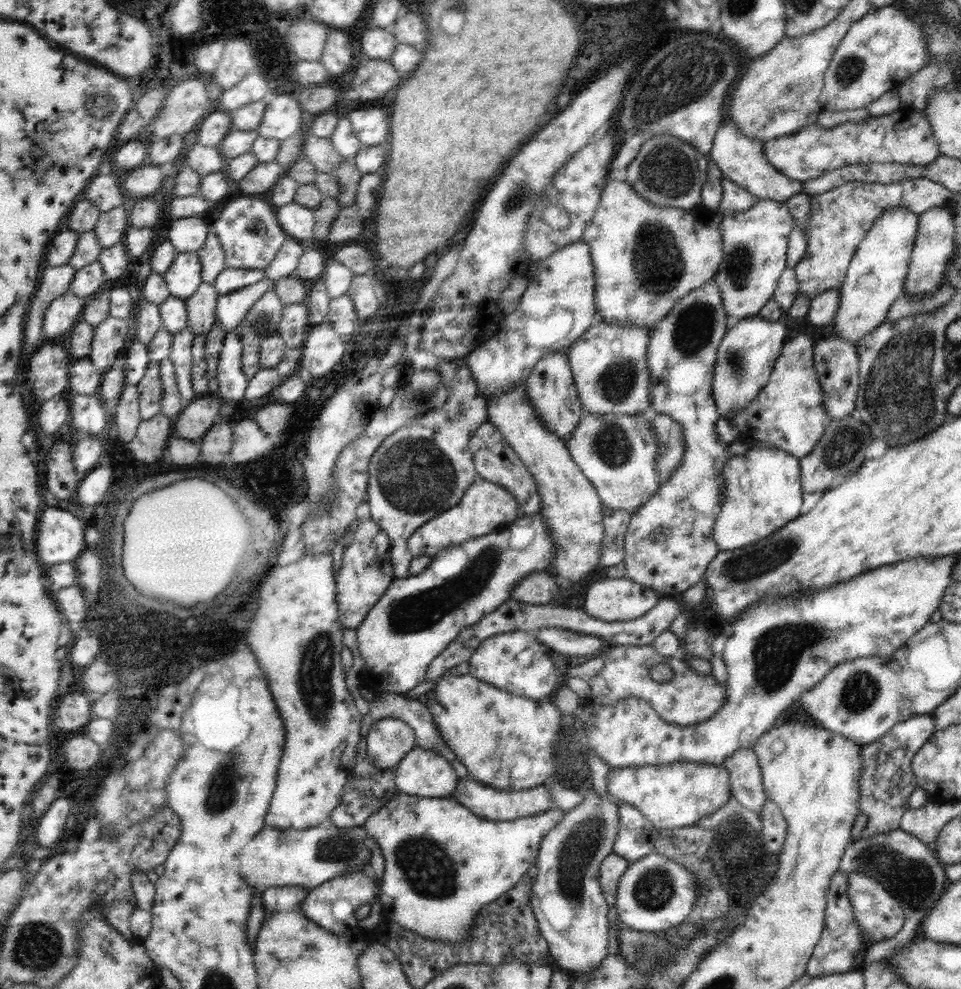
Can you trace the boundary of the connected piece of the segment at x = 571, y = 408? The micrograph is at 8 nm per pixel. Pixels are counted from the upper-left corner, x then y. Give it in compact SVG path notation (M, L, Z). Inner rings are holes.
M565 351L551 352L538 361L525 380L525 393L530 399L536 416L545 423L550 432L555 432L565 443L572 436L580 419L586 414L582 408L570 369L570 360Z

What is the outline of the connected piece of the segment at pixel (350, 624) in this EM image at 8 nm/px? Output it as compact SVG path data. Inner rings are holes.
M370 516L358 520L354 525L342 558L342 566L335 578L338 614L343 628L356 630L395 580L390 548L388 535Z

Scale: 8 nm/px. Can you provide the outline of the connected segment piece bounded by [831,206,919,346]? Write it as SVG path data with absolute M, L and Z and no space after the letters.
M897 206L876 219L868 230L864 240L856 247L839 290L840 302L831 322L838 339L857 346L863 336L886 323L890 306L903 294L918 226L918 215Z

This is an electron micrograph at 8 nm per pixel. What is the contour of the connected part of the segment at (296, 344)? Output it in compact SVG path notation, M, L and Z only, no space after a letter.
M304 303L289 304L283 308L282 320L276 334L288 348L301 348L311 327L309 312Z

